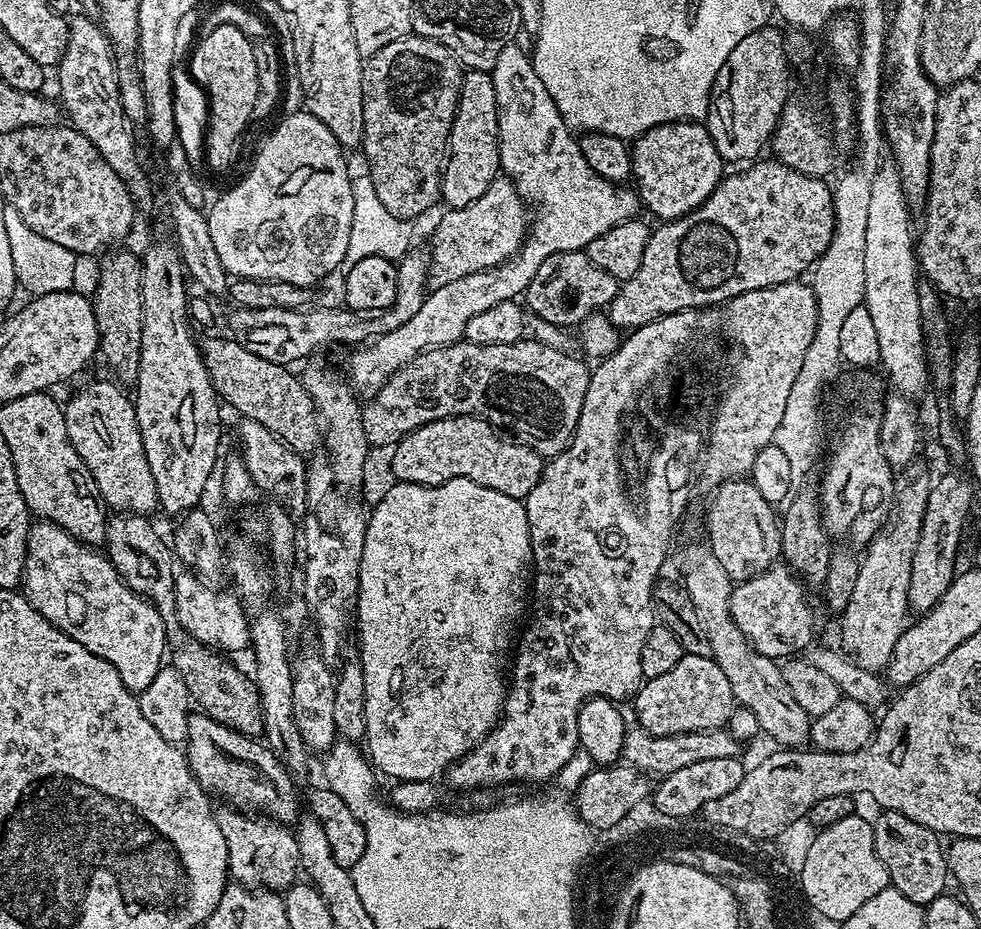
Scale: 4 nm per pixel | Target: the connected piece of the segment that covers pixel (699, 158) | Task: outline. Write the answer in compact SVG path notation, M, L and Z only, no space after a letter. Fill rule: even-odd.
M677 122L654 126L636 137L630 151L638 195L643 207L649 208L657 216L657 221L677 220L685 216L710 198L715 188L721 187L720 175L726 162L718 154L703 123Z

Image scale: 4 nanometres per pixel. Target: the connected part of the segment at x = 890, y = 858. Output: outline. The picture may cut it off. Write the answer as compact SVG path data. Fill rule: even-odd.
M887 810L875 817L872 829L874 830L874 850L886 866L888 883L897 888L910 902L926 906L934 902L934 898L945 895L947 884L950 884L948 857L945 845L937 833L930 831L926 826L906 818L906 814L889 812Z

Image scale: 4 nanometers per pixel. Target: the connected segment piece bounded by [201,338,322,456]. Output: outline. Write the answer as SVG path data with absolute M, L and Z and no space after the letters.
M212 338L203 341L201 352L217 395L239 413L266 426L276 437L287 443L293 451L307 455L322 440L313 400L304 388L303 381L294 376L283 364L266 360L254 354L241 341L234 338Z

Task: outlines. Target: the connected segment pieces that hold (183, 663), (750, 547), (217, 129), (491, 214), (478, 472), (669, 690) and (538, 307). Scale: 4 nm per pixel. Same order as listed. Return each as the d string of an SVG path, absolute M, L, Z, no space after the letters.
M116 514L108 521L108 535L106 537L106 555L109 562L118 570L118 574L126 582L126 586L131 592L137 592L145 600L151 602L158 610L158 614L164 623L164 633L168 636L167 647L171 649L171 667L178 670L178 674L184 676L184 681L188 687L189 697L201 704L203 711L216 721L217 725L233 728L236 732L241 732L244 736L259 737L264 731L264 719L260 709L260 695L255 683L248 680L232 664L227 664L225 657L219 651L213 650L197 640L189 637L188 633L180 627L176 621L176 582L174 571L172 572L172 562L174 564L174 553L167 539L160 537L156 533L156 528L151 524L148 516L133 516L131 514Z
M751 479L724 480L715 485L712 501L708 504L708 540L707 547L712 549L714 558L722 562L722 570L734 582L749 580L758 574L767 572L773 564L781 559L780 551L780 520L772 513L773 505L766 498L762 498L752 484Z
M220 25L212 34L199 41L196 57L190 61L195 80L210 98L210 135L206 140L206 156L212 159L216 168L228 168L236 160L236 143L248 123L253 123L252 104L258 98L258 66L254 66L252 57L253 41L232 25Z
M497 178L470 206L448 208L445 216L432 232L432 250L428 266L428 282L432 288L441 288L466 274L497 268L524 245L530 223L530 208L507 178Z
M451 416L430 422L409 436L403 436L391 449L392 472L396 475L393 477L401 484L441 484L443 480L470 478L470 482L478 482L490 490L498 490L502 494L510 494L510 498L523 500L530 494L530 490L534 490L534 486L538 486L545 461L529 444L499 434L504 435L479 416Z
M685 655L666 674L659 678L644 680L634 697L636 703L635 723L652 736L669 736L687 732L705 732L711 728L724 728L733 708L737 707L730 682L722 674L711 656Z
M587 251L550 254L530 278L530 286L522 297L527 311L551 324L578 326L597 310L607 309L615 296L621 295L621 281L590 262Z

